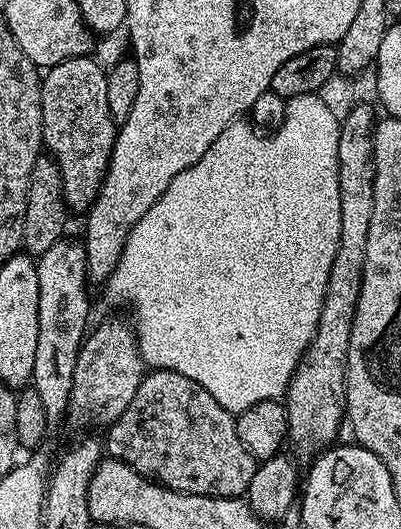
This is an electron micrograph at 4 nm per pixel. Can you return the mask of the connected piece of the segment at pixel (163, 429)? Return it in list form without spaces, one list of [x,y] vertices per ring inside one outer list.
[[[149,370],[138,385],[138,393],[134,393],[134,401],[126,405],[126,413],[110,424],[107,431],[106,451],[111,458],[121,459],[147,479],[155,479],[163,487],[182,493],[239,499],[247,492],[250,477],[254,477],[258,466],[258,460],[238,438],[236,415],[229,408],[218,405],[202,385],[190,381],[190,377],[182,373]]]

